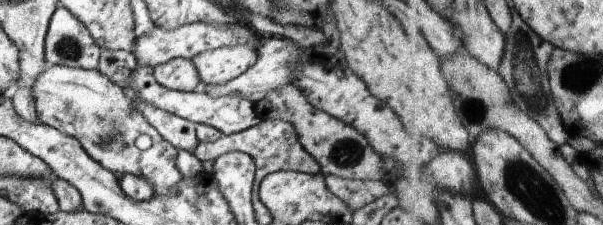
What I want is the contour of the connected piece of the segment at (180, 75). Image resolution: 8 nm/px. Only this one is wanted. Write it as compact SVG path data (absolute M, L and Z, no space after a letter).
M175 57L154 68L155 80L174 91L195 91L201 84L197 67L192 59Z

